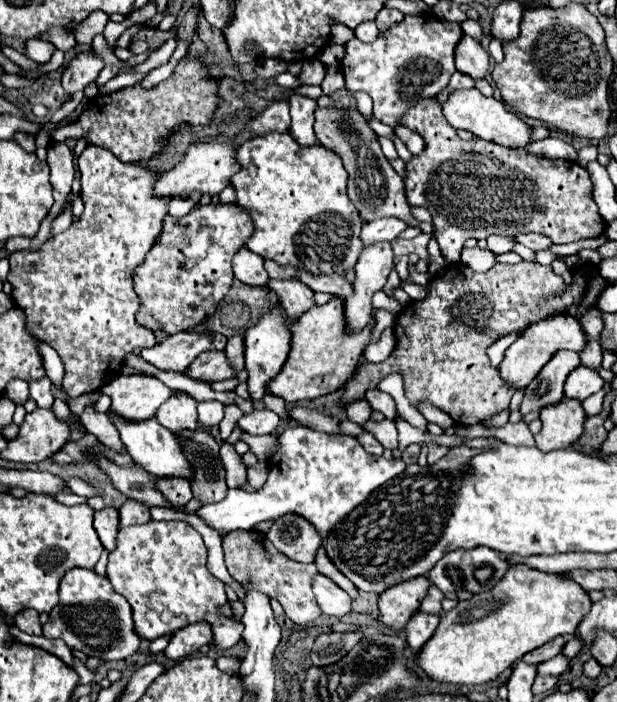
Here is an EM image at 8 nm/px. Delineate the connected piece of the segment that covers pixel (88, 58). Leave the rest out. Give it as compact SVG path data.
M95 50L79 52L63 70L61 84L63 84L65 92L67 94L81 92L89 82L93 82L99 76L103 66L105 64L103 64L101 56L95 54Z

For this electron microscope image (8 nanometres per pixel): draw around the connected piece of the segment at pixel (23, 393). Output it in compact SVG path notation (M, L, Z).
M11 380L11 384L5 388L5 396L13 400L15 404L23 404L29 396L29 386L23 380Z

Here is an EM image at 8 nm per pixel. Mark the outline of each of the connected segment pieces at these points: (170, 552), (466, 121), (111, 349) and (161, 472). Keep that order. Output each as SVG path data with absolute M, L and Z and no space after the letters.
M151 520L141 526L121 528L117 534L117 548L109 554L107 578L113 590L125 596L127 602L131 604L133 626L139 638L155 640L159 636L171 636L173 632L177 632L177 628L185 628L189 622L207 622L213 630L213 644L219 650L227 650L239 642L243 624L219 612L219 608L227 604L225 584L207 570L207 550L203 538L183 520L171 520L171 522Z
M455 90L449 94L449 100L443 106L443 114L447 122L455 130L469 130L473 136L507 146L507 148L525 148L531 144L531 126L525 124L521 118L517 118L513 112L509 112L499 100L485 98L479 90Z
M87 146L83 150L83 154L79 156L79 172L81 172L81 198L83 198L83 204L85 204L85 210L83 214L79 216L77 222L73 222L69 226L69 230L53 236L51 240L47 240L39 250L19 250L19 252L13 252L9 256L9 274L7 274L7 282L13 286L13 292L11 292L11 300L17 308L21 308L27 316L27 330L31 332L31 336L35 336L37 340L53 346L57 350L57 354L61 356L63 360L63 366L65 366L65 376L63 376L63 390L67 396L81 396L81 394L87 394L87 392L95 392L99 388L103 388L109 380L113 380L115 376L121 374L121 366L123 366L123 360L125 360L125 354L133 352L133 350L141 350L141 348L151 348L157 344L153 332L147 332L147 328L139 328L139 324L135 324L135 312L139 310L139 298L135 296L135 290L133 290L133 274L135 274L135 268L143 262L143 256L151 250L151 246L155 244L159 232L161 232L161 222L163 218L167 216L167 200L155 200L153 196L153 184L155 180L159 178L159 174L155 172L149 172L145 168L141 168L139 164L123 164L121 160L117 160L111 152L107 152L105 148L97 148L97 146Z
M145 420L143 424L123 424L123 428L119 428L121 440L131 456L131 460L135 464L139 464L143 470L147 470L151 476L155 478L185 478L185 480L193 480L195 472L191 472L191 464L183 454L183 446L177 442L175 436L171 436L171 432L163 430L159 424L155 424L155 420Z

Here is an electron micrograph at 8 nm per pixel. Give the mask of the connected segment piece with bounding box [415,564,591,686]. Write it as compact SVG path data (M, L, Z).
M517 564L491 592L457 602L451 612L443 614L435 636L415 654L415 662L435 682L485 684L555 636L573 638L589 610L589 596L573 580Z

